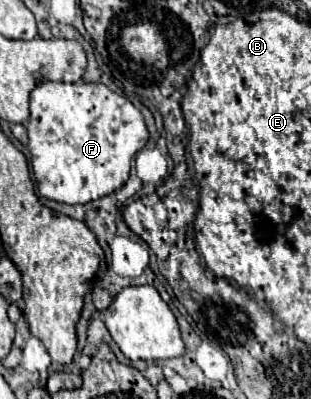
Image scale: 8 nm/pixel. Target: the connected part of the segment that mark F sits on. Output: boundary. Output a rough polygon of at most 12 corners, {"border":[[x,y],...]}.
{"border":[[103,83],[31,91],[31,167],[49,201],[125,185],[149,139]]}

